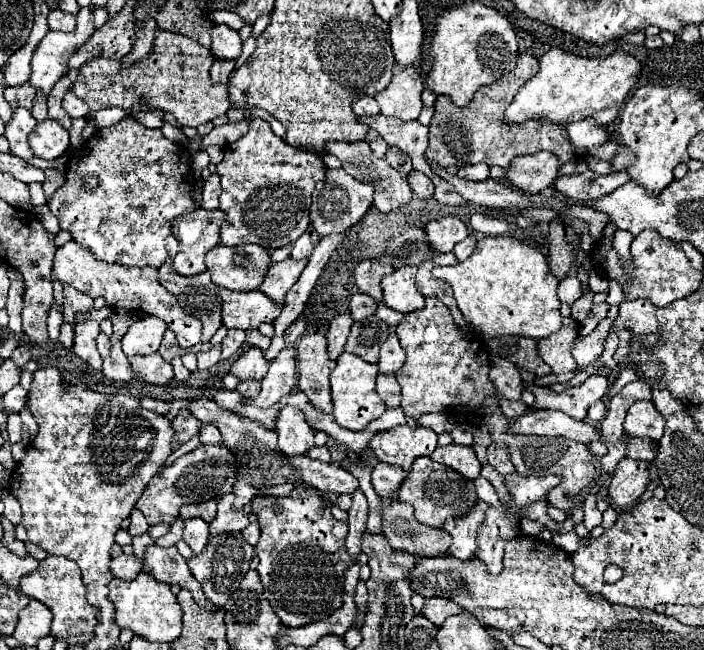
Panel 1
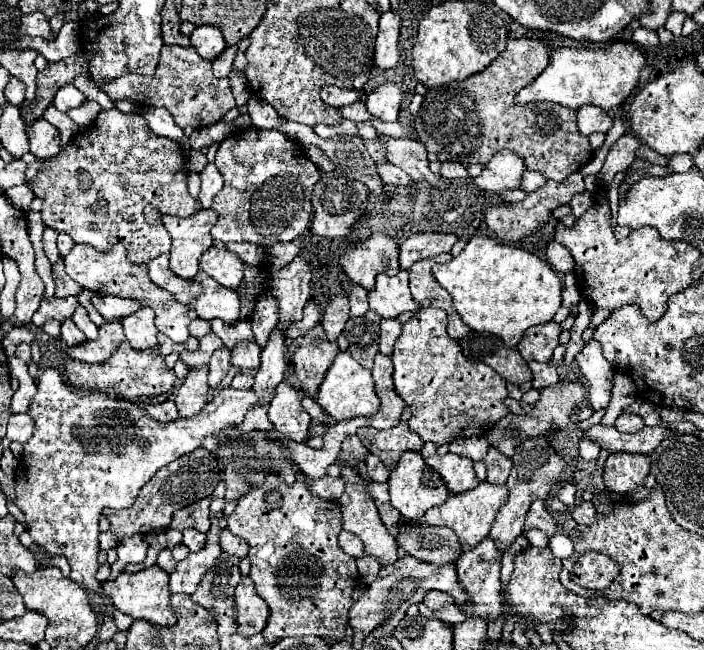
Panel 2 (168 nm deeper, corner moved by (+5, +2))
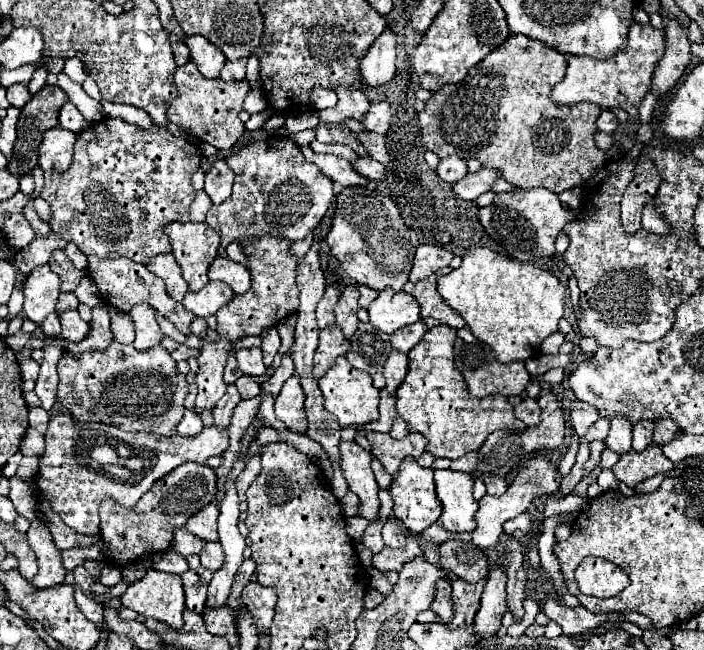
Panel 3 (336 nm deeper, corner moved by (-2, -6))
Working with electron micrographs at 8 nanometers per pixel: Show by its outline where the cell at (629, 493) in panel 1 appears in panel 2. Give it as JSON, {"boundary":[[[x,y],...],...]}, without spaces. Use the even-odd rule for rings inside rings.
{"boundary":[[[610,454],[604,462],[606,488],[618,494],[630,494],[642,486],[650,472],[650,456],[646,454]]]}

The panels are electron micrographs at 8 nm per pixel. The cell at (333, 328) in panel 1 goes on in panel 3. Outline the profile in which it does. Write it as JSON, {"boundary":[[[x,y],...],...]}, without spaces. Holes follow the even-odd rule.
{"boundary":[[[347,286],[343,292],[341,292],[341,298],[335,306],[335,318],[337,318],[337,326],[341,328],[343,336],[349,340],[353,336],[353,332],[357,330],[357,324],[359,324],[359,318],[357,318],[357,298],[359,298],[359,292],[355,286]]]}

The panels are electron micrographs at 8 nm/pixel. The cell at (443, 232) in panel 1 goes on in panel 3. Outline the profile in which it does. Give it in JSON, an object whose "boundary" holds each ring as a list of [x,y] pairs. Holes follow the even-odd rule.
{"boundary":[[[427,244],[417,246],[409,280],[417,282],[417,280],[423,280],[423,278],[431,276],[435,270],[439,270],[443,266],[449,266],[453,256],[455,256],[453,252],[447,252],[447,250],[437,248],[437,246],[427,246]]]}

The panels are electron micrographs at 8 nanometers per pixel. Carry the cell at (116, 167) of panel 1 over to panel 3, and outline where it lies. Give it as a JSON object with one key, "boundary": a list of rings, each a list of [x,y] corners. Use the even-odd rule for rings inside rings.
{"boundary":[[[103,118],[99,124],[95,126],[89,126],[85,130],[81,130],[77,134],[77,142],[75,142],[75,154],[73,154],[73,164],[69,166],[69,170],[65,172],[45,172],[45,186],[41,190],[41,198],[47,200],[47,204],[51,206],[51,220],[49,220],[49,226],[51,230],[61,236],[65,242],[73,242],[79,246],[79,250],[83,254],[93,254],[93,256],[99,256],[99,258],[119,258],[119,256],[127,256],[129,260],[133,262],[141,262],[141,264],[147,264],[147,260],[151,260],[153,256],[157,254],[169,254],[171,252],[171,240],[167,240],[167,234],[165,234],[165,226],[169,222],[187,222],[189,220],[189,206],[195,198],[195,190],[191,186],[191,176],[193,172],[197,172],[199,168],[199,162],[201,162],[201,152],[195,144],[187,142],[185,138],[181,136],[173,136],[167,132],[167,128],[163,126],[157,126],[153,124],[149,130],[143,130],[135,124],[127,124],[123,120],[117,120],[117,118]]]}

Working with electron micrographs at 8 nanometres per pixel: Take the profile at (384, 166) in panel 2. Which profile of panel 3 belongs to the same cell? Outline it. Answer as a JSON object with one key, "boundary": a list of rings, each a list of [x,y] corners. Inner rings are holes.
{"boundary":[[[359,158],[359,160],[355,162],[355,170],[357,170],[361,176],[365,176],[365,178],[369,178],[369,180],[377,180],[377,182],[387,176],[385,166],[379,164],[377,160],[371,160],[371,158]]]}

